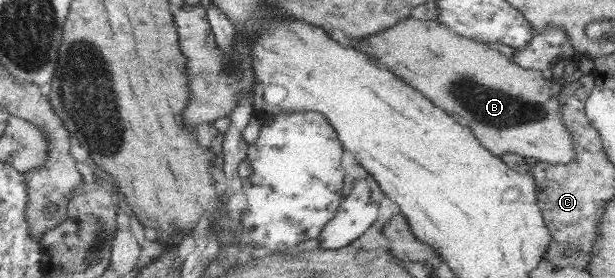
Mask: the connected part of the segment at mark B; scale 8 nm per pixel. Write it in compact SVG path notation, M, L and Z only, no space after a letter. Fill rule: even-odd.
M432 16L424 20L405 18L390 29L372 34L370 38L347 39L340 30L330 36L344 46L351 47L356 44L374 47L374 60L378 67L387 68L452 117L452 120L468 127L474 138L493 155L499 157L505 152L511 152L521 157L534 158L538 163L558 165L573 161L571 136L563 125L558 108L557 94L560 84L546 80L537 70L520 68L496 48L470 38L456 36L440 21L432 19Z

